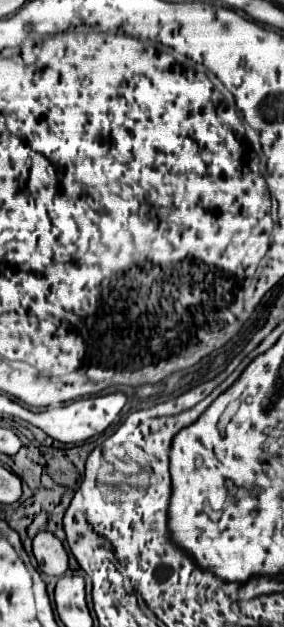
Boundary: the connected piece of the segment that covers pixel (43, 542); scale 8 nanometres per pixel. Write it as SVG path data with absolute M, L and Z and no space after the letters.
M39 532L33 538L33 556L47 576L61 576L67 570L67 552L51 532Z

